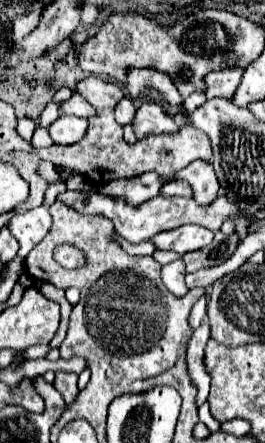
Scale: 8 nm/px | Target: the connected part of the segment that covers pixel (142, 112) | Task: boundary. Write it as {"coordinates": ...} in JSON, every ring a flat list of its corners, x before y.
{"coordinates":[[144,102,132,120,136,138,146,138,150,134,162,134,162,132,176,132,178,124,172,116,168,116,156,102]]}

